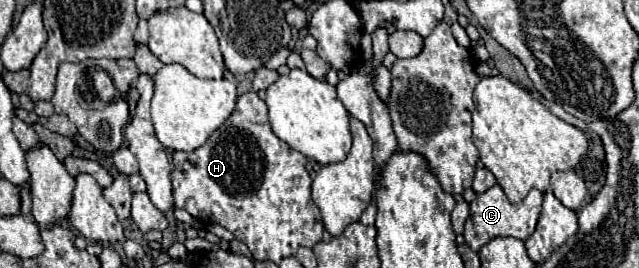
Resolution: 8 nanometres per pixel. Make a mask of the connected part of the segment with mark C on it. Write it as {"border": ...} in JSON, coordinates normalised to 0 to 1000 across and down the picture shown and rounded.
{"border":[[[781,690],[762,705],[759,720],[746,728],[746,743],[737,757],[737,802],[734,802],[734,817],[728,832],[728,862],[725,862],[731,914],[740,937],[750,937],[756,914],[762,914],[775,884],[806,884],[806,892],[822,899],[837,862],[840,810],[847,795],[847,750],[850,750],[850,720],[840,705],[831,705],[828,728],[809,765],[793,750],[793,735]]]}

